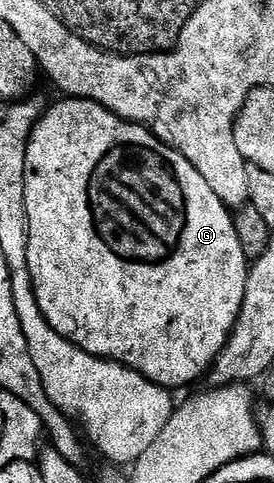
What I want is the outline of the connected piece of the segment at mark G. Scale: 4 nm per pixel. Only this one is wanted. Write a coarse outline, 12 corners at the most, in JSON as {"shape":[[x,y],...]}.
{"shape":[[39,115],[48,326],[161,388],[207,375],[250,273],[143,124]]}

